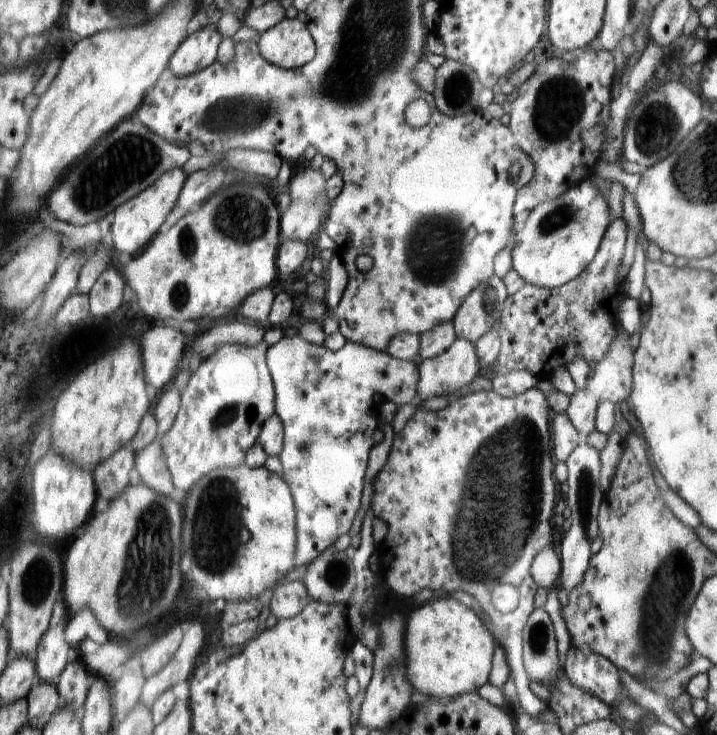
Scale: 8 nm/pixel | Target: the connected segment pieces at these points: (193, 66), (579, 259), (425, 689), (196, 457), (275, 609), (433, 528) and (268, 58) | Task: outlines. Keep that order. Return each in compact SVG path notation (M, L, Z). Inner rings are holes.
M208 23L204 28L194 32L172 58L169 75L186 77L214 64L220 38L222 35L215 24Z
M588 178L560 197L536 206L516 234L511 252L514 270L532 286L558 288L574 281L599 252L604 232L611 226L608 212L606 197Z
M455 598L432 600L407 618L407 651L412 686L426 696L452 698L478 691L492 670L494 640L480 618Z
M262 340L257 346L227 343L210 357L202 359L198 369L189 375L184 388L182 405L174 427L161 438L167 464L174 485L184 497L192 484L216 468L235 468L245 462L248 450L256 444L262 427L275 414L275 386L267 366L268 344Z
M302 581L284 582L283 585L275 588L271 598L271 614L274 614L277 619L293 618L310 601Z
M536 387L526 390L524 394L515 397L503 397L496 392L480 390L464 395L454 402L450 402L446 408L442 410L418 410L408 420L403 430L394 433L394 439L386 464L379 471L373 482L373 499L371 507L373 508L377 521L386 524L384 536L379 539L379 549L375 553L376 566L379 576L388 582L388 586L400 594L400 596L415 596L422 588L430 588L430 590L446 590L446 592L467 592L470 596L474 596L481 604L482 610L489 622L492 622L494 634L496 634L497 644L500 648L504 648L506 652L507 664L510 666L510 676L514 680L514 686L517 690L516 707L520 711L524 711L533 719L546 710L547 703L535 698L530 691L529 683L531 680L526 674L525 668L522 666L523 660L523 629L526 628L526 618L528 614L534 612L534 594L536 594L536 582L531 575L531 562L533 561L538 548L546 548L552 540L552 528L550 528L550 516L552 516L552 508L554 508L554 498L556 498L556 482L552 478L552 438L550 438L550 430L548 430L548 402L546 402L543 391ZM497 584L510 584L518 590L519 604L515 610L510 613L498 612L492 604L492 590Z
M284 18L260 35L257 46L265 62L293 71L304 67L315 56L315 45L307 23Z

